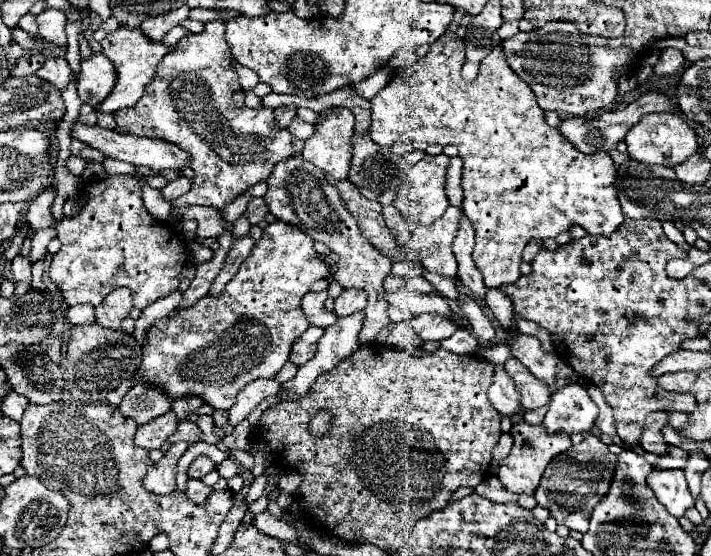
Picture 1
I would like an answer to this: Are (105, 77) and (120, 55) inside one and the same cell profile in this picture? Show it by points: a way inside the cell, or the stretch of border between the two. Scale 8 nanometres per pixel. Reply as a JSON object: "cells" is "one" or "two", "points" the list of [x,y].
{"cells":"two","points":[[94,108],[109,96],[116,83],[115,66],[103,53]]}

